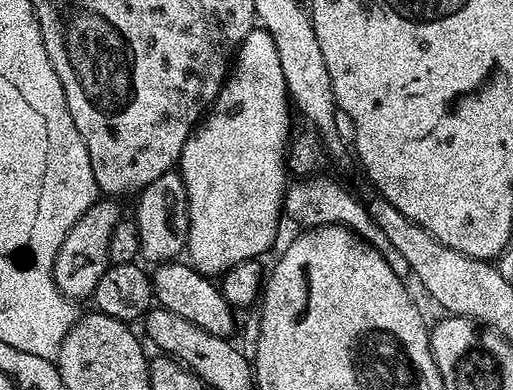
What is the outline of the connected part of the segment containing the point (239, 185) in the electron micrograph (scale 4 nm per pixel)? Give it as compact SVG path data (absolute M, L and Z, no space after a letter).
M256 26L243 39L243 44L237 53L237 59L234 61L227 79L223 81L223 86L215 98L215 103L211 105L209 114L200 119L179 155L177 171L187 187L187 209L189 210L189 234L187 235L185 256L191 267L196 268L203 276L208 278L222 277L223 273L229 271L233 266L237 266L237 262L263 258L263 255L270 250L271 243L274 242L275 235L279 232L279 218L281 219L284 215L283 197L289 184L289 178L287 178L287 176L289 177L288 157L285 153L288 151L289 137L292 135L291 114L293 115L293 105L287 94L285 74L281 74L281 58L277 58L277 46L263 27Z

